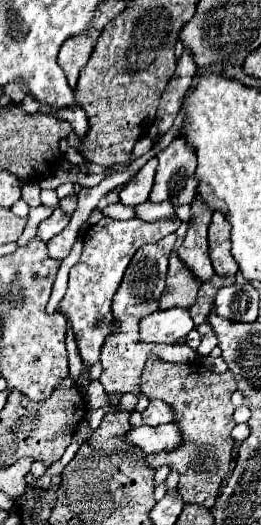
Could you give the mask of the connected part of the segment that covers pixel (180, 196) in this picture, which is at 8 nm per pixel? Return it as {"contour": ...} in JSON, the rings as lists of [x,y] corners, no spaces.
{"contour":[[[185,136],[175,138],[165,150],[157,154],[157,159],[159,162],[149,200],[169,200],[175,206],[189,204],[197,190],[197,156],[193,154],[193,148],[187,146]]]}

